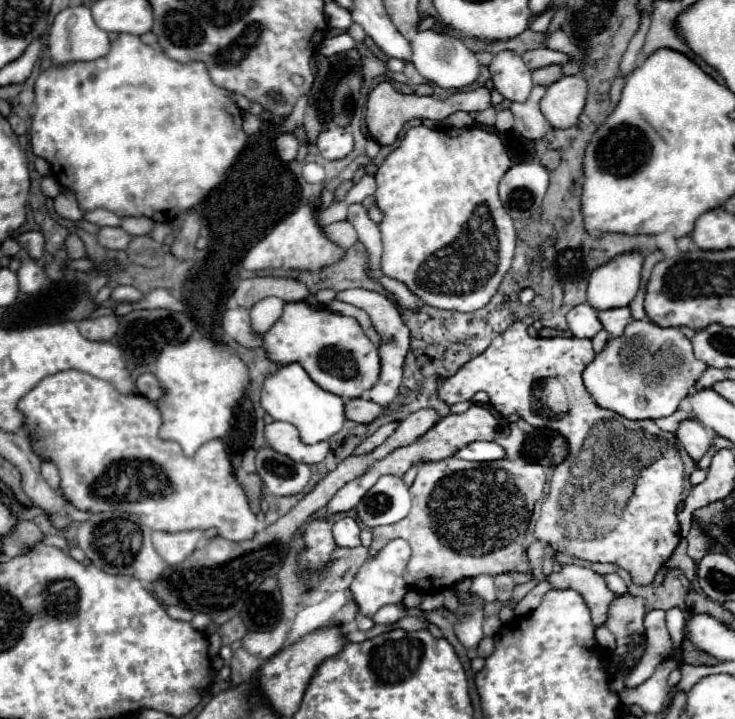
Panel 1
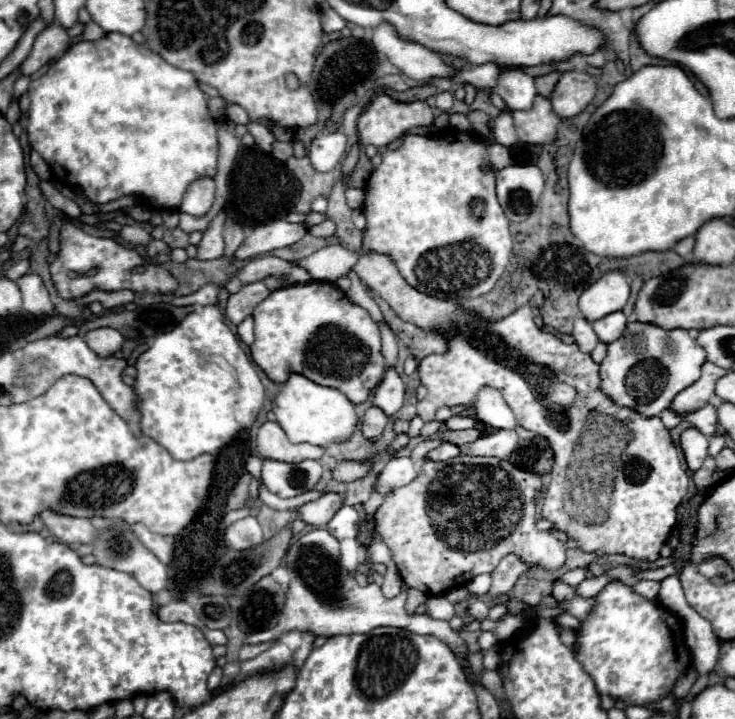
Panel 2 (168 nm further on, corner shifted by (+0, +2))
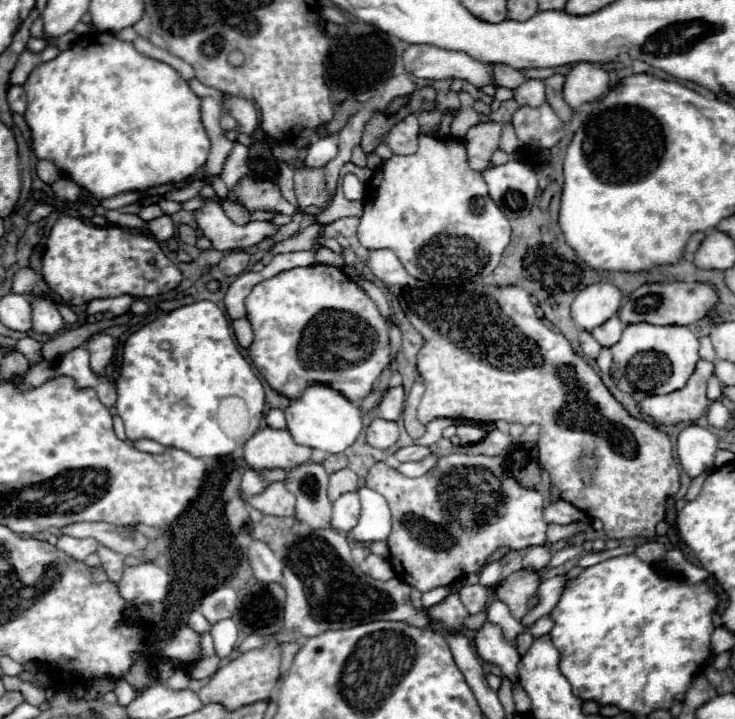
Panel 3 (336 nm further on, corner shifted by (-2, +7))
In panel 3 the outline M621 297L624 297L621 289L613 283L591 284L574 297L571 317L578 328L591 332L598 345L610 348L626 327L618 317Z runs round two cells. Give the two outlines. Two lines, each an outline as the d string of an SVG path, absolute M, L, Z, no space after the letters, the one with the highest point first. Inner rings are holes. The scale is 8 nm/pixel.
M599 282L580 289L573 304L571 317L576 326L586 331L605 324L613 315L618 314L621 307L621 289L613 283Z
M615 314L608 321L605 321L605 324L593 328L591 335L598 341L598 345L610 348L619 341L625 327L625 323L619 319L618 314Z

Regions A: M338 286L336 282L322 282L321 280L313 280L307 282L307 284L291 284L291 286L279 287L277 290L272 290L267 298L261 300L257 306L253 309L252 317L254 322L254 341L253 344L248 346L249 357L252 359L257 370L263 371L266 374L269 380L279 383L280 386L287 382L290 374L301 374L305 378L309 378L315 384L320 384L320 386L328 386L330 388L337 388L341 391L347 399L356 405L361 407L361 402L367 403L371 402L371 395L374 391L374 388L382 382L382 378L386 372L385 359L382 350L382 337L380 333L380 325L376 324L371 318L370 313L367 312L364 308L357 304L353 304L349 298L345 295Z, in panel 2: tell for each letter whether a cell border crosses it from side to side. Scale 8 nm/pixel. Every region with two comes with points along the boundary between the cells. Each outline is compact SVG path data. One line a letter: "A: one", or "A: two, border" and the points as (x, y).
A: one

